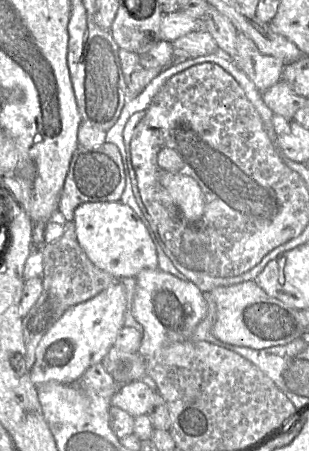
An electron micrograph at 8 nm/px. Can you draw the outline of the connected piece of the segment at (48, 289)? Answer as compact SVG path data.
M63 221L63 235L44 244L42 292L22 317L22 331L26 346L26 366L31 371L36 361L36 350L46 332L61 318L70 307L88 301L117 281L115 277L95 266L78 243L73 221Z

